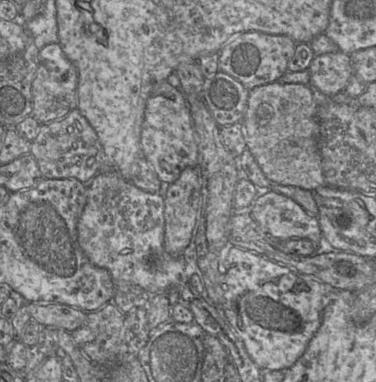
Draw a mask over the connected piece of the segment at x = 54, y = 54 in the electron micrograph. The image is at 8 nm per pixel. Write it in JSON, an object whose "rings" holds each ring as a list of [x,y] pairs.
{"rings":[[[51,43],[39,49],[38,67],[32,82],[32,113],[41,124],[60,120],[77,108],[78,72],[66,57],[59,43]]]}

